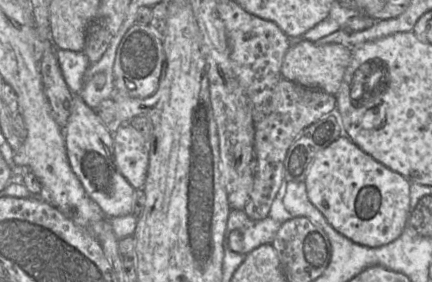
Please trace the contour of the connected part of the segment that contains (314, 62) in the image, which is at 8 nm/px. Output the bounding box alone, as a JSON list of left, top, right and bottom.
[281,40,352,95]

